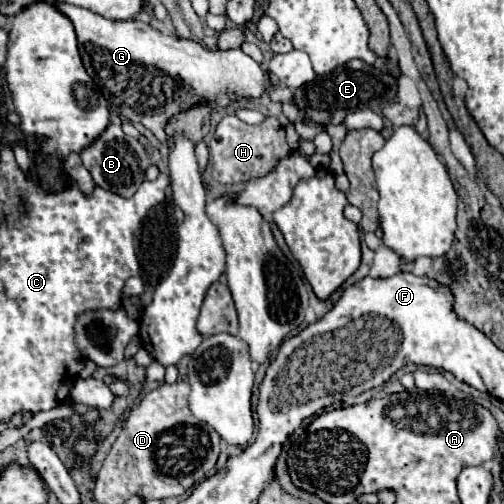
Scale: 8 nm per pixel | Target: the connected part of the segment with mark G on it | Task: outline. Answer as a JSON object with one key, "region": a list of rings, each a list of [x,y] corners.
{"region":[[[61,2],[55,4],[71,18],[83,66],[105,96],[109,110],[133,124],[141,122],[159,142],[165,142],[165,124],[175,114],[207,102],[223,110],[241,98],[261,98],[273,86],[273,80],[265,74],[261,64],[241,48],[211,50],[189,38],[167,36],[141,20],[113,22],[87,8]]]}

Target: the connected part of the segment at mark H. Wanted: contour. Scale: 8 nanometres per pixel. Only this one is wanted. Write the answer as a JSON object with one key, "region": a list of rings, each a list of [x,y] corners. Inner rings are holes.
{"region":[[[225,116],[209,142],[213,178],[221,184],[237,184],[249,178],[263,176],[265,172],[269,172],[269,168],[273,168],[277,156],[285,156],[285,152],[291,152],[291,148],[285,140],[285,128],[275,118],[267,118],[265,122],[251,126],[237,116]]]}

